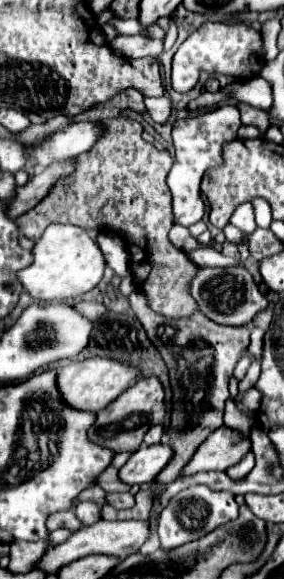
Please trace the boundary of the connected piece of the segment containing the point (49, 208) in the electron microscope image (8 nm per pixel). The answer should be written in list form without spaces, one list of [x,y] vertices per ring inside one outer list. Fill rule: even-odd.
[[[116,116],[102,118],[100,122],[106,132],[86,154],[72,158],[74,170],[70,176],[60,178],[46,198],[16,218],[18,230],[30,240],[38,240],[50,222],[66,222],[84,230],[104,230],[120,236],[128,244],[130,270],[136,286],[146,294],[148,306],[168,318],[190,318],[198,312],[190,284],[200,266],[168,240],[174,224],[172,196],[166,186],[172,156],[146,142],[142,138],[142,124],[136,120]]]

